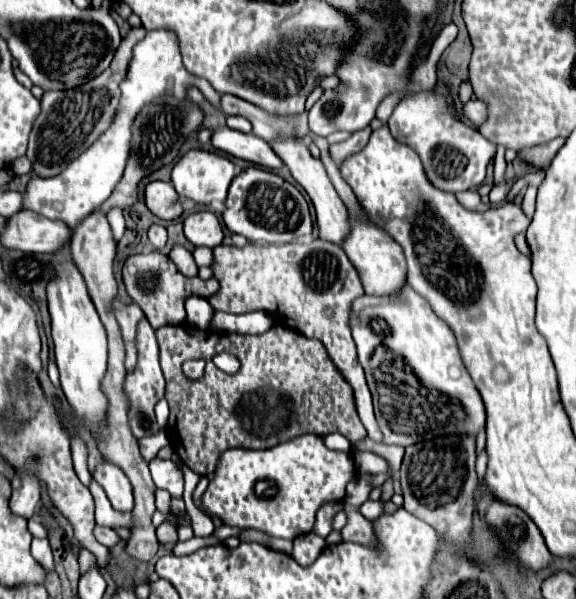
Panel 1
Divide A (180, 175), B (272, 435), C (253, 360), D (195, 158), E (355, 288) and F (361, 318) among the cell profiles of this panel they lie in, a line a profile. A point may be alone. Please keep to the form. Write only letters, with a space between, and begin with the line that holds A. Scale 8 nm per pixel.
A D
B C
E
F

